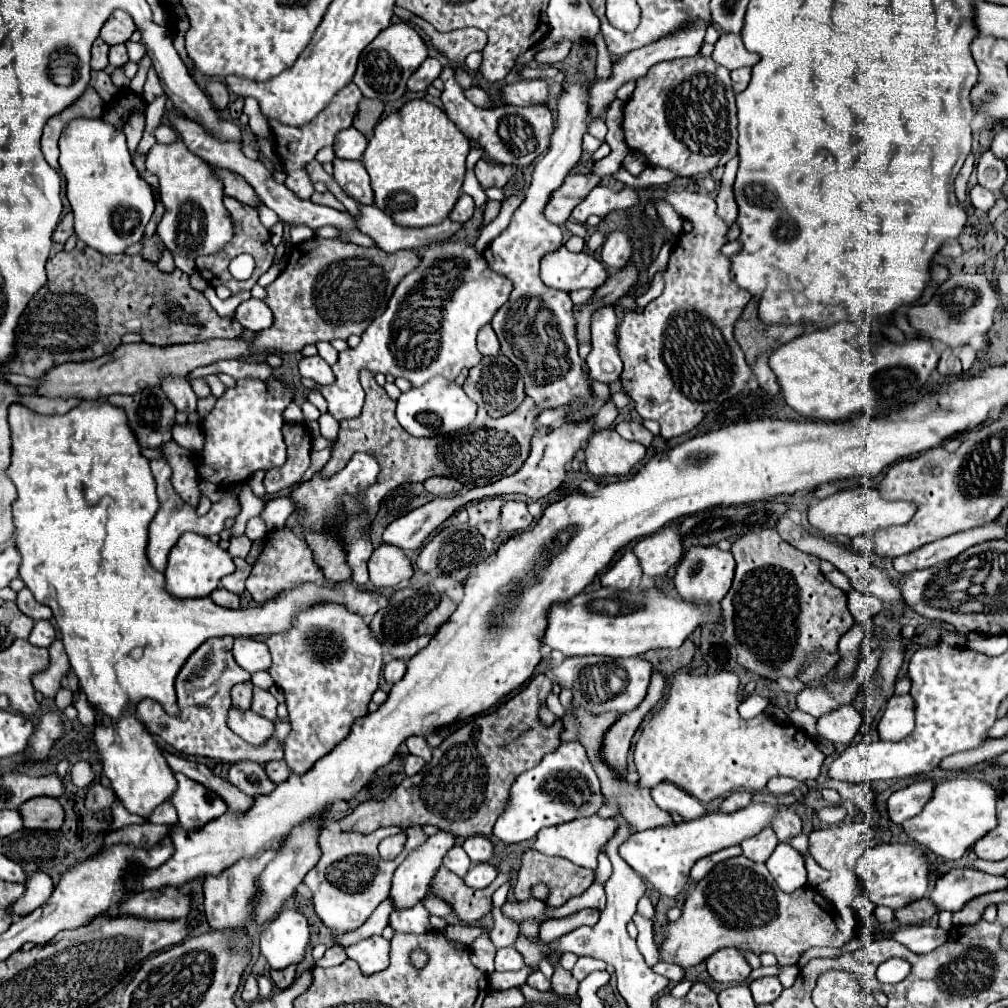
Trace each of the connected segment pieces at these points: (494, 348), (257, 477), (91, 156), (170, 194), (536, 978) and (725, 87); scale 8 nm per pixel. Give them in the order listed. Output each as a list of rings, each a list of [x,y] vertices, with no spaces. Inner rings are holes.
[[[485,325],[485,327],[479,331],[479,335],[477,335],[477,345],[479,345],[479,351],[481,351],[483,355],[493,357],[493,355],[499,353],[499,341],[497,341],[497,335],[495,335],[495,331],[493,331],[491,325]]]
[[[263,470],[256,471],[249,479],[251,480],[249,481],[249,484],[252,488],[252,491],[255,491],[255,494],[257,494],[257,496],[259,497],[264,497],[265,495],[265,487],[264,484],[262,483],[265,477],[265,473],[266,472]]]
[[[77,117],[69,121],[69,125],[61,131],[59,149],[61,149],[61,157],[59,157],[61,171],[67,179],[67,199],[75,215],[75,235],[103,255],[123,253],[129,245],[137,243],[145,233],[145,225],[153,215],[155,203],[153,203],[151,185],[139,177],[133,165],[123,129],[107,123],[101,117],[99,119]]]
[[[181,139],[171,145],[153,145],[145,161],[147,169],[159,177],[161,201],[165,215],[157,227],[157,235],[165,247],[177,255],[195,259],[199,255],[217,253],[233,237],[233,223],[223,205],[223,185],[207,161],[189,153]]]
[[[537,970],[535,973],[529,975],[526,983],[541,992],[551,989],[551,981],[547,979],[540,970]]]
[[[695,55],[689,59],[661,61],[649,69],[649,73],[637,79],[631,101],[623,107],[621,121],[625,143],[631,151],[639,151],[647,157],[651,167],[663,167],[677,171],[679,175],[707,175],[711,169],[725,165],[737,155],[737,107],[735,93],[729,79],[729,69],[715,65],[711,57]]]

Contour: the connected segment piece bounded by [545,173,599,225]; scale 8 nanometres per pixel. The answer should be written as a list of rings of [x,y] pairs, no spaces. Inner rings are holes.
[[[595,173],[569,175],[561,185],[561,189],[557,189],[551,201],[547,203],[545,217],[557,225],[565,223],[571,217],[575,205],[579,205],[589,195],[589,191],[597,185],[599,185],[599,177],[595,177]]]

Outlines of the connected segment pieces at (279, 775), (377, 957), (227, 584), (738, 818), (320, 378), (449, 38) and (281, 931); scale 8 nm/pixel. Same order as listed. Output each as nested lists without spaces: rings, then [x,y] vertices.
[[[283,759],[281,761],[269,761],[265,765],[265,771],[267,771],[267,775],[269,775],[269,779],[273,783],[283,783],[291,775],[291,769],[289,769],[289,765]]]
[[[371,935],[355,945],[345,947],[345,953],[365,975],[373,975],[389,967],[389,941],[381,935]]]
[[[235,559],[235,567],[237,567],[235,573],[221,579],[221,587],[225,587],[231,593],[241,595],[245,591],[245,581],[247,581],[247,577],[251,573],[251,565],[245,559]]]
[[[753,803],[731,815],[711,813],[693,821],[683,821],[679,825],[663,825],[663,827],[655,827],[647,831],[635,831],[633,837],[629,837],[629,841],[621,843],[619,855],[625,859],[627,865],[635,869],[637,875],[649,881],[661,895],[677,897],[689,879],[691,865],[697,859],[711,855],[719,849],[737,845],[747,837],[753,837],[761,829],[769,827],[773,813],[777,813],[777,807]]]
[[[319,355],[303,357],[299,361],[299,373],[301,373],[301,377],[309,377],[309,379],[317,381],[319,385],[331,385],[335,381],[331,367]]]
[[[395,7],[395,15],[401,21],[409,21],[409,23],[415,23],[417,27],[421,27],[431,37],[431,43],[449,57],[449,61],[463,63],[467,55],[473,51],[482,51],[487,43],[486,33],[475,27],[465,27],[465,29],[451,31],[451,33],[439,33],[433,29],[433,25],[429,25],[421,17],[417,17],[401,7]]]
[[[283,909],[261,931],[261,953],[271,969],[285,969],[303,961],[309,947],[309,923],[303,913]]]

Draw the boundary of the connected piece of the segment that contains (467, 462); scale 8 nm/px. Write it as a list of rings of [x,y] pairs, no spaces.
[[[361,371],[361,385],[367,395],[363,413],[357,419],[341,421],[337,445],[333,447],[331,459],[321,469],[321,473],[325,473],[325,477],[333,477],[333,473],[341,471],[347,465],[349,457],[359,451],[373,453],[373,457],[381,461],[381,479],[377,477],[377,481],[369,489],[365,489],[361,507],[357,505],[357,501],[345,501],[345,513],[361,513],[361,509],[365,509],[369,527],[378,513],[383,495],[401,483],[423,483],[433,475],[441,475],[453,477],[465,487],[483,487],[517,473],[529,455],[529,443],[535,435],[533,421],[539,415],[537,405],[529,401],[529,397],[525,397],[525,401],[513,413],[499,419],[493,419],[483,409],[479,409],[473,425],[469,425],[469,429],[463,429],[461,433],[451,433],[445,437],[413,437],[405,433],[395,417],[397,403],[387,395],[383,387],[377,385],[375,377],[369,371]]]

